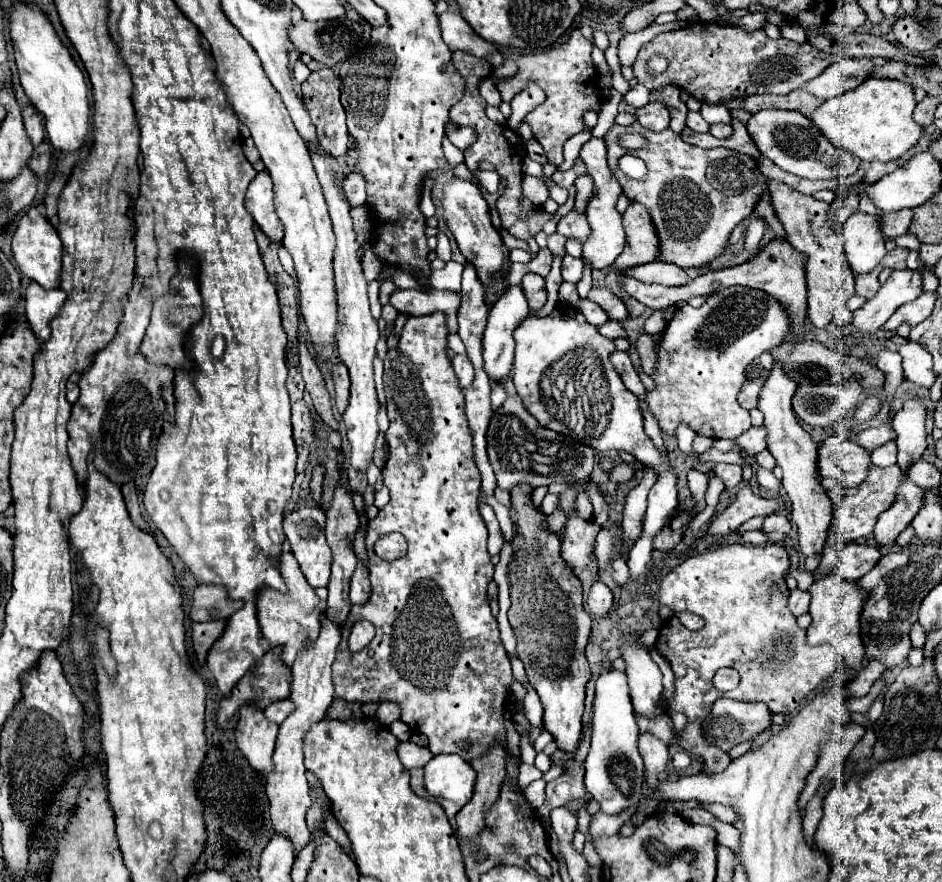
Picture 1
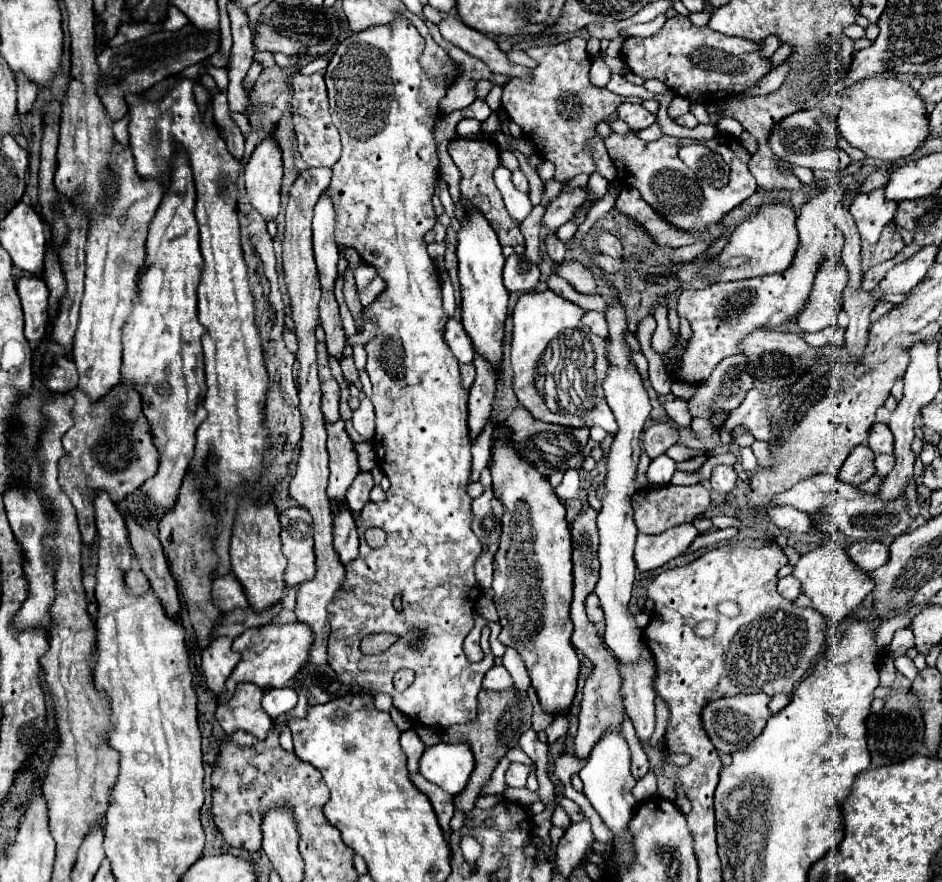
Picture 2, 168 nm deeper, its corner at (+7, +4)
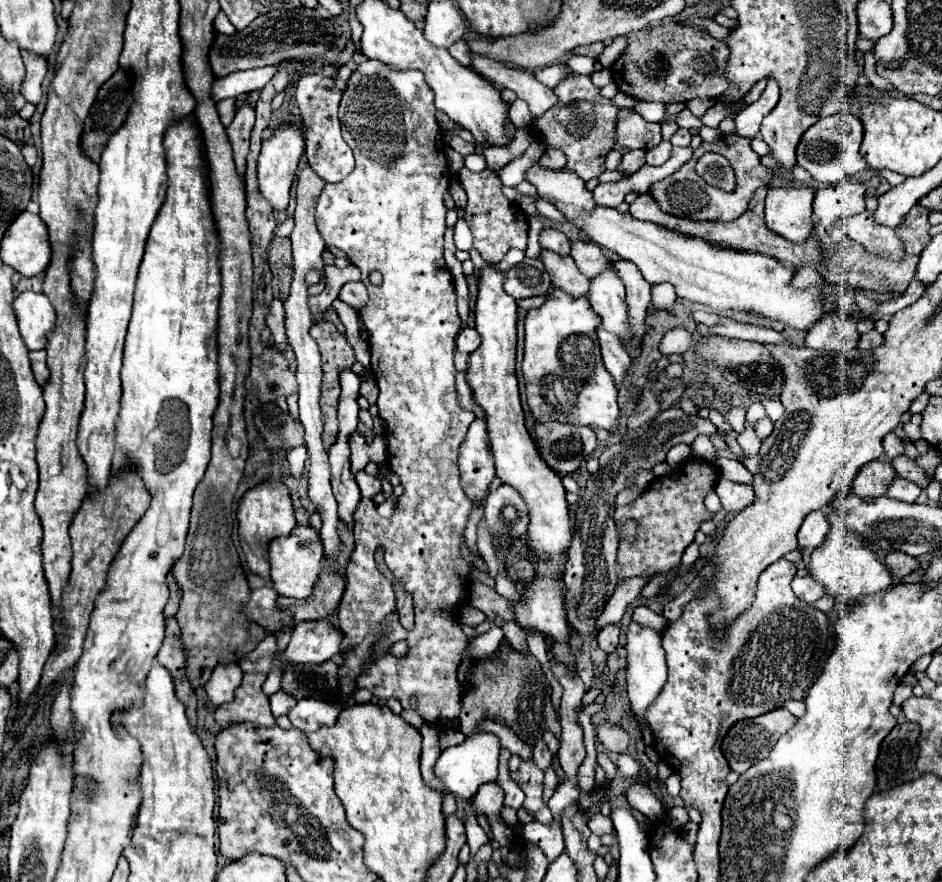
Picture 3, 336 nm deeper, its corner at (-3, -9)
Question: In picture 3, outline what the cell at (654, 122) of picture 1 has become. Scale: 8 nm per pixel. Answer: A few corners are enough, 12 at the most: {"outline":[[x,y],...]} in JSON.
{"outline":[[638,112],[618,114],[616,142],[650,150],[662,142],[660,124]]}

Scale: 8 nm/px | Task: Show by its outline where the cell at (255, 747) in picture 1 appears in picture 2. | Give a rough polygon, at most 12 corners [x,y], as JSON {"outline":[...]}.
{"outline":[[238,683],[216,719],[228,735],[242,729],[264,739],[274,725],[262,689]]}

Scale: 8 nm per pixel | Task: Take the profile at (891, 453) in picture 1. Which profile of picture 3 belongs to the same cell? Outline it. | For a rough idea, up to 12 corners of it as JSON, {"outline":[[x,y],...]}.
{"outline":[[896,476],[886,496],[914,502],[922,488]]}

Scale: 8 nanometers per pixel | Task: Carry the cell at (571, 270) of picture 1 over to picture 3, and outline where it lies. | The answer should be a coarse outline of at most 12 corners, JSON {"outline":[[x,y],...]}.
{"outline":[[554,228],[540,232],[540,246],[570,256],[568,238]]}

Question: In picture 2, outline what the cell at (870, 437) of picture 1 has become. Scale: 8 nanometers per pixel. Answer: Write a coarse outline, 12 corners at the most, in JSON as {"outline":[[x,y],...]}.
{"outline":[[886,425],[870,429],[868,447],[874,453],[892,453],[894,435]]}

